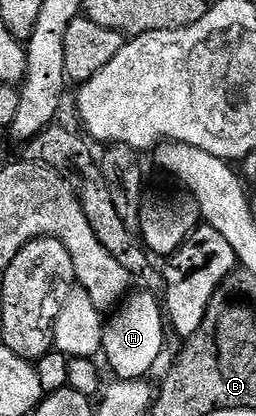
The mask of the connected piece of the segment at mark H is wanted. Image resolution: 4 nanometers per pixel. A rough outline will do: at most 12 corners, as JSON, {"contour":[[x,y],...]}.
{"contour":[[155,292],[107,318],[101,354],[115,380],[145,380],[168,327]]}

